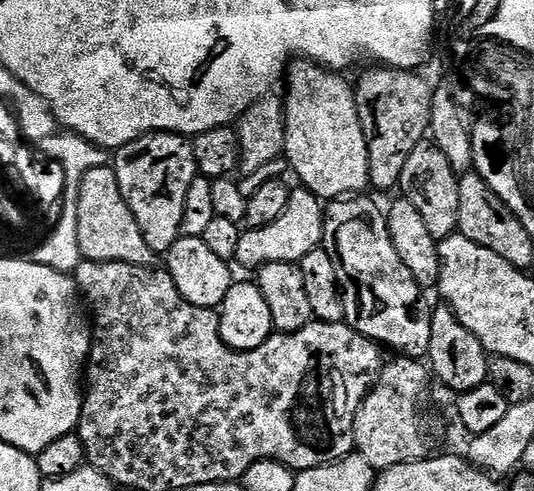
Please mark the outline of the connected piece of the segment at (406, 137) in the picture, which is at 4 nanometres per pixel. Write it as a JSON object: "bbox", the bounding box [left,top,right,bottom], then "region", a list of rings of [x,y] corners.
{"bbox":[354,65,433,192],"region":[[[387,65],[373,66],[373,71],[368,71],[360,80],[355,80],[354,90],[356,93],[356,108],[358,109],[358,117],[362,121],[362,133],[366,137],[366,149],[368,150],[368,182],[374,188],[377,187],[380,191],[393,191],[395,192],[400,185],[400,178],[402,177],[402,169],[406,165],[406,157],[410,157],[410,153],[414,153],[414,149],[419,143],[425,142],[428,135],[428,126],[430,125],[430,105],[432,104],[433,88],[428,87],[426,80],[420,76],[416,71],[402,71],[393,69]]]}

